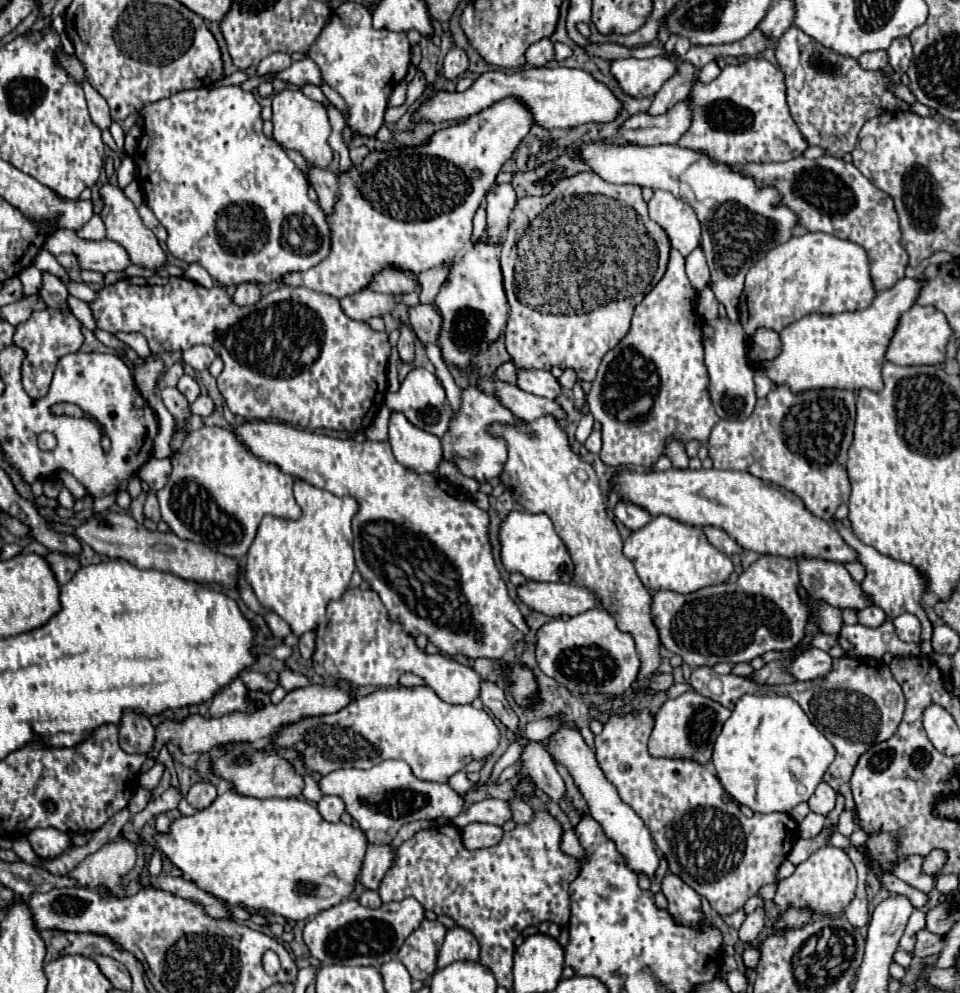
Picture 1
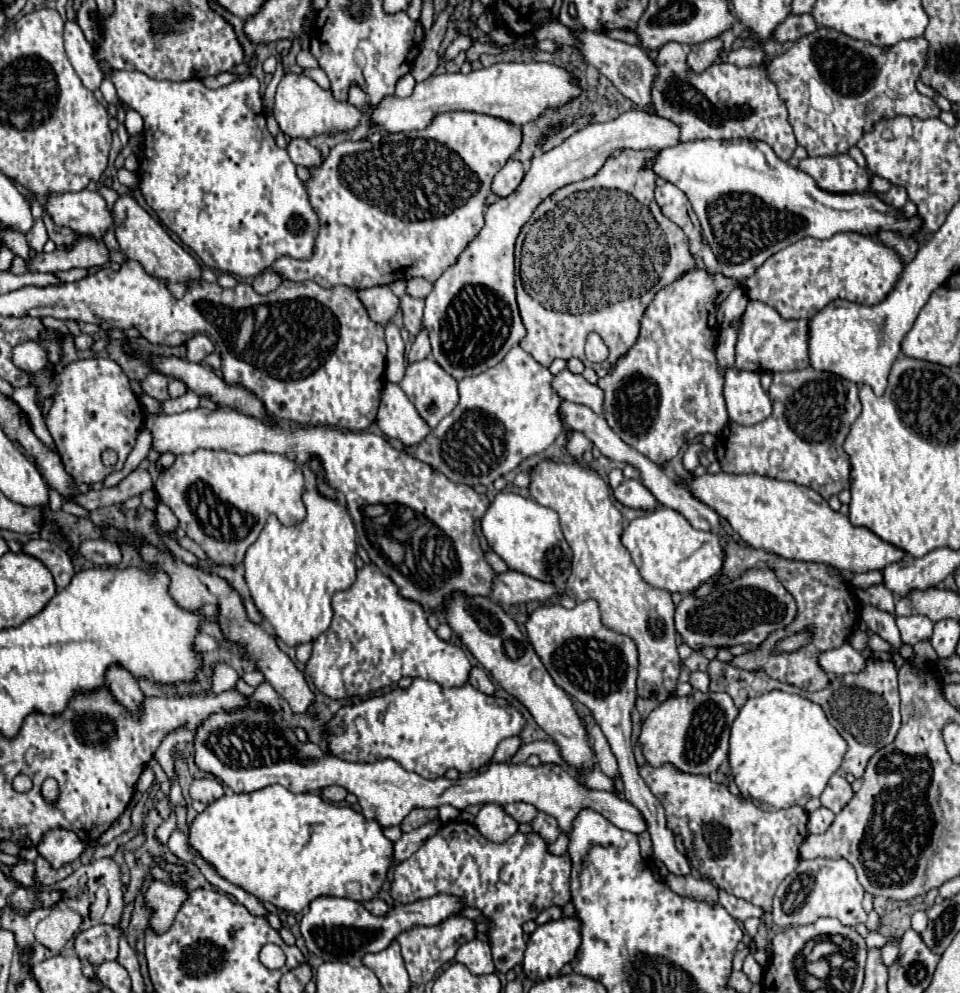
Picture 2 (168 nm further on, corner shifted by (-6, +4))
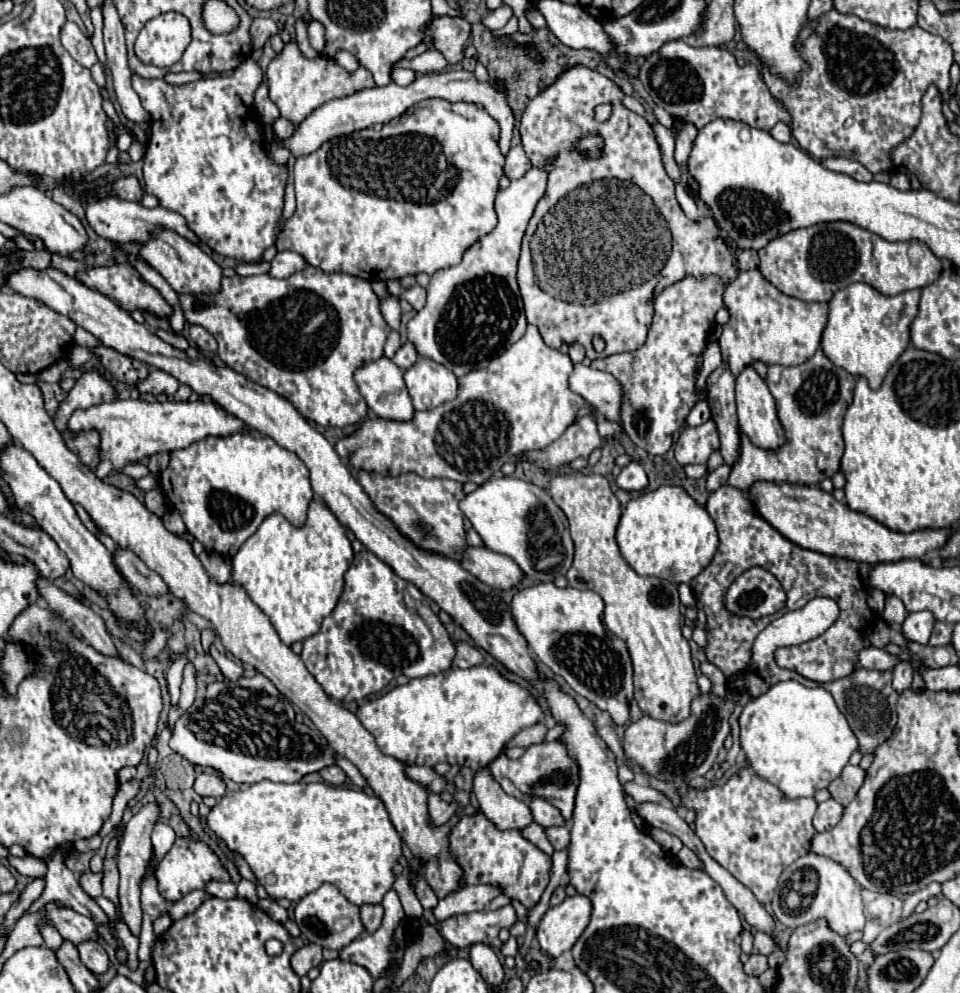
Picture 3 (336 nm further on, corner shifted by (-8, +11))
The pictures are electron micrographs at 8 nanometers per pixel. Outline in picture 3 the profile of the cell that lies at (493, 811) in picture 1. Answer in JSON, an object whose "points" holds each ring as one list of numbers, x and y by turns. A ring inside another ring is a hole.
{"points":[[534,797,534,799,530,799,528,807,530,807,532,817,534,817,534,821,536,821,538,825,542,825,542,827,564,825,564,819,562,819,560,811,558,811,554,805,550,805,546,799]]}

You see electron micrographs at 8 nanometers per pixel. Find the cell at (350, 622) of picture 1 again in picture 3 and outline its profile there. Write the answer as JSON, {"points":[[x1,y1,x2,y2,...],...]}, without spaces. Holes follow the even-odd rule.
{"points":[[368,549,354,555,350,569,344,575,344,593,336,609,322,621,322,629,304,641,302,661,322,689,336,701,358,701,368,695,382,691,400,673,414,679,424,675,436,675,452,667,456,645,440,623,438,615,432,613,428,597,414,587,410,581,400,579,390,565,378,559]]}

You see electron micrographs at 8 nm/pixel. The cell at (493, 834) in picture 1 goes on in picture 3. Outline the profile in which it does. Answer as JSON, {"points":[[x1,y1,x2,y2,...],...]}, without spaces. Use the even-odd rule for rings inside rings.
{"points":[[486,769,476,773,474,793,480,803,480,813,498,829,524,829,532,823,530,807,526,807,524,801,506,795,502,787,490,779]]}

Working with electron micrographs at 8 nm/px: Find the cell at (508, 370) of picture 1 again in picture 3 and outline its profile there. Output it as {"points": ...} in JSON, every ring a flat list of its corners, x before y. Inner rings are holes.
{"points":[[528,327,524,337,488,367,458,377,456,399,434,411,416,411,410,423,364,421,356,433,336,443,336,451,348,459,352,471,366,469,392,477,414,471,426,479,446,477,482,485,510,459,552,445,574,421,584,399,570,391,570,371,570,357,546,347,538,329]]}

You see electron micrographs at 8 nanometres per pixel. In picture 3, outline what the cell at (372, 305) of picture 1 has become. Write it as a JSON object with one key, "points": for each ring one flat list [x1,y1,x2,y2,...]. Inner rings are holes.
{"points":[[388,293,388,295,380,297,380,311,382,311,386,323,398,331,398,327,400,327,400,301]]}

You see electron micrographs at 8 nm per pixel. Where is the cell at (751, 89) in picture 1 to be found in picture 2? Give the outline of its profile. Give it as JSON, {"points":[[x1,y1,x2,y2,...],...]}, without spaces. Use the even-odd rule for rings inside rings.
{"points":[[668,42,660,48,656,56,656,78,652,82,652,104,654,112,660,118,668,118,680,126,680,142,692,142,692,140,702,140,702,138,748,138,748,140,762,140,772,150,782,158,790,160,794,148,796,148,796,138,792,134,792,126,788,124,788,110,784,102,780,100,776,86,768,80,764,66,752,66,752,68,738,68,734,64,727,62,714,63,703,73,696,74,688,68,686,64,686,54,688,54,688,44,678,44,678,42]]}

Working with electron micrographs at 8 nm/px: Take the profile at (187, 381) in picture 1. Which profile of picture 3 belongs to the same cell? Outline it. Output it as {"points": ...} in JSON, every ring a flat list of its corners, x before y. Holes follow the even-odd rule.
{"points":[[154,369,154,371,150,371,148,379,142,381,142,383,138,383,136,387,140,389,140,393,150,393,150,395,174,395,176,389,178,389,178,385,180,385,180,383,178,383,172,375,160,371,160,369]]}

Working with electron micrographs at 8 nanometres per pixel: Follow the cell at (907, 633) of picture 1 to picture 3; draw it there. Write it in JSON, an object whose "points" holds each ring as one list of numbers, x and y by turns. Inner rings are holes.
{"points":[[918,611,918,613,908,613,908,617,902,623,902,633,906,639,916,641,920,645,928,645,932,625,934,625,934,615,930,611]]}

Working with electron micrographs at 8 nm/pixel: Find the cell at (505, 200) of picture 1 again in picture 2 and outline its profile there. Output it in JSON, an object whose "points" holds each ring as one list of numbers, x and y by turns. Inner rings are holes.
{"points":[[510,158,504,168,494,176,494,182,492,182,492,192,496,192,500,198,512,194,518,184,522,182,524,178,524,164,516,158]]}

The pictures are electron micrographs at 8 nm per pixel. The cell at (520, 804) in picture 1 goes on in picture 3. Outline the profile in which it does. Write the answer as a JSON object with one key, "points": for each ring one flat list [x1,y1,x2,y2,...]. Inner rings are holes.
{"points":[[560,825,560,827,546,827,546,837,548,841,554,845,554,849,566,849,568,843,570,843,570,829,566,825]]}

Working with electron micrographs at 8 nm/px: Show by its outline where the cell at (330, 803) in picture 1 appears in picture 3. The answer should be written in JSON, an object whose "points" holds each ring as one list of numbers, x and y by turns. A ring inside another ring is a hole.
{"points":[[332,765,332,767,322,769,322,771,320,771,320,777,322,777,326,783,336,785,336,787,344,785,344,781,346,781,346,773,344,773,338,765]]}

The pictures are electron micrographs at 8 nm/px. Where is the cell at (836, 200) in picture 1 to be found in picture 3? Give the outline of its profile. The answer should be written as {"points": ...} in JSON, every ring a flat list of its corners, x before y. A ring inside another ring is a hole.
{"points":[[828,157,828,159,822,159,820,163,830,171,850,175,850,177,854,177,858,181,870,181,868,169,858,161,852,161,852,159,846,159,846,157]]}

